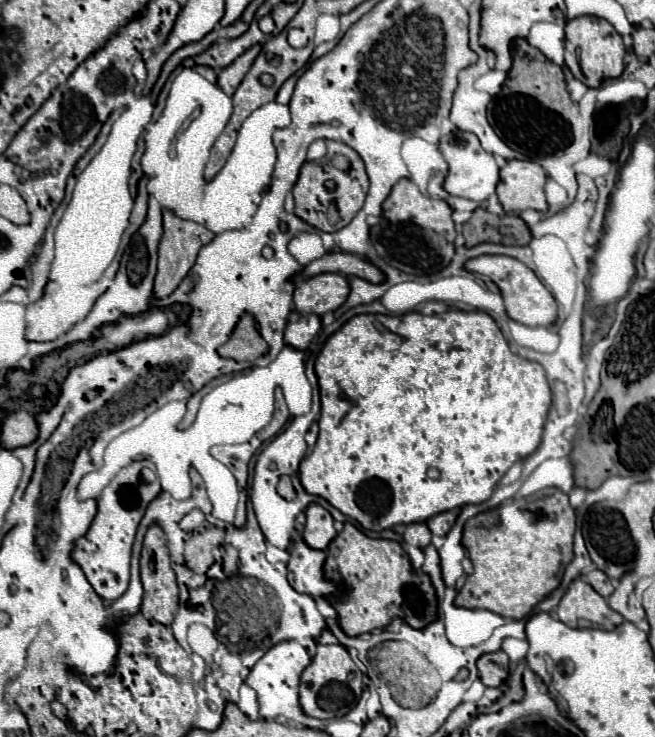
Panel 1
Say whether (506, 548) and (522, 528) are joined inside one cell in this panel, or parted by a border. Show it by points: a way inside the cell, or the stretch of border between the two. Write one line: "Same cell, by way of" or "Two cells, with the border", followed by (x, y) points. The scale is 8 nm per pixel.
Same cell, by way of (508, 533)

